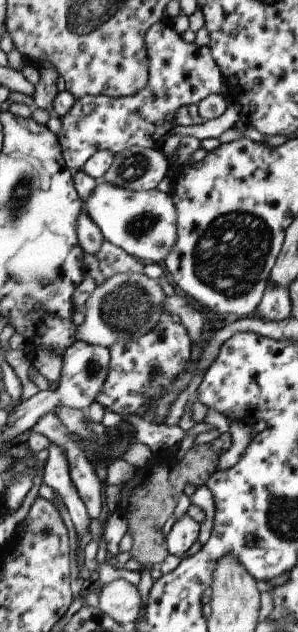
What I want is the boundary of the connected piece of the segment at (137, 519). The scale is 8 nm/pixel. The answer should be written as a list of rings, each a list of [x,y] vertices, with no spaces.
[[[210,443],[191,446],[181,460],[176,459],[175,455],[167,454],[166,451],[165,454],[153,454],[142,467],[135,468],[132,477],[118,487],[120,503],[114,504],[117,511],[121,511],[128,521],[128,552],[130,558],[138,563],[139,572],[162,563],[164,557],[169,554],[161,527],[172,515],[185,483],[191,483],[197,488],[205,484],[208,477],[217,469],[218,456],[211,450]]]

